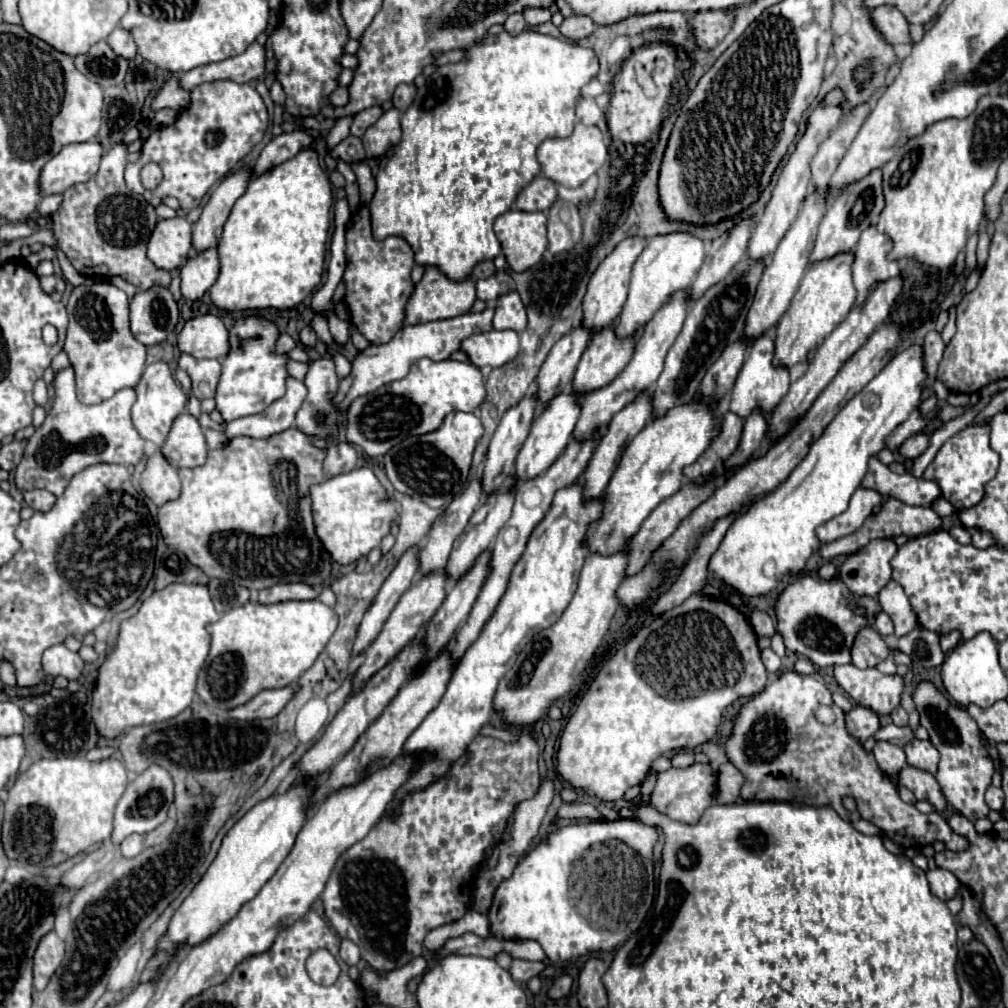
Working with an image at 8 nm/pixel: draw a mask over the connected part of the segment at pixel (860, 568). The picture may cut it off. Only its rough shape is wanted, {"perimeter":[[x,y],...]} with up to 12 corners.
{"perimeter":[[892,537],[870,541],[840,565],[854,593],[876,597],[892,579]]}

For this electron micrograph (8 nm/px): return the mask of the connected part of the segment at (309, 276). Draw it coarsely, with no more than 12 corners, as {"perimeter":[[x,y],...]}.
{"perimeter":[[314,149],[252,179],[218,243],[224,311],[322,279],[332,185]]}

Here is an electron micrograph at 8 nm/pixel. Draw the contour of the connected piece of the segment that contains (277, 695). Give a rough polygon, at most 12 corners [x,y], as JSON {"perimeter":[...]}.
{"perimeter":[[298,685],[260,691],[232,709],[244,721],[276,717]]}

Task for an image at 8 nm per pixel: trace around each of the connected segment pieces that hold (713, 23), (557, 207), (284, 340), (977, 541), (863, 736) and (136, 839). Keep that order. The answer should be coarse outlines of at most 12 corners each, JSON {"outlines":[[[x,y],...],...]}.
{"outlines":[[[736,7],[698,11],[690,19],[696,45],[714,49],[734,25]],[[556,199],[548,211],[548,251],[582,239],[578,207]],[[286,333],[276,339],[274,353],[288,353],[294,349],[294,339]],[[972,529],[972,545],[978,549],[994,545],[990,533]],[[868,707],[846,713],[846,729],[864,743],[880,729]],[[132,833],[122,841],[122,855],[136,857],[144,849],[144,835]]]}

